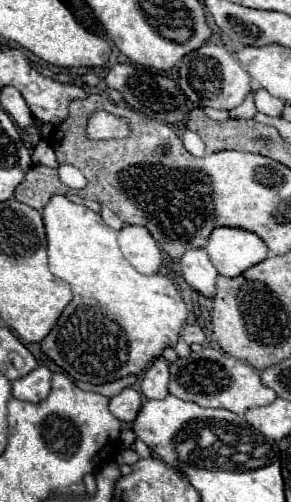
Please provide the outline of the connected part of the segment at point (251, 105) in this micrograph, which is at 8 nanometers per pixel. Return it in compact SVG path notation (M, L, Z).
M249 94L241 106L237 106L229 112L229 116L231 118L253 118L255 112L257 110L255 110L255 102L253 102L253 94Z

